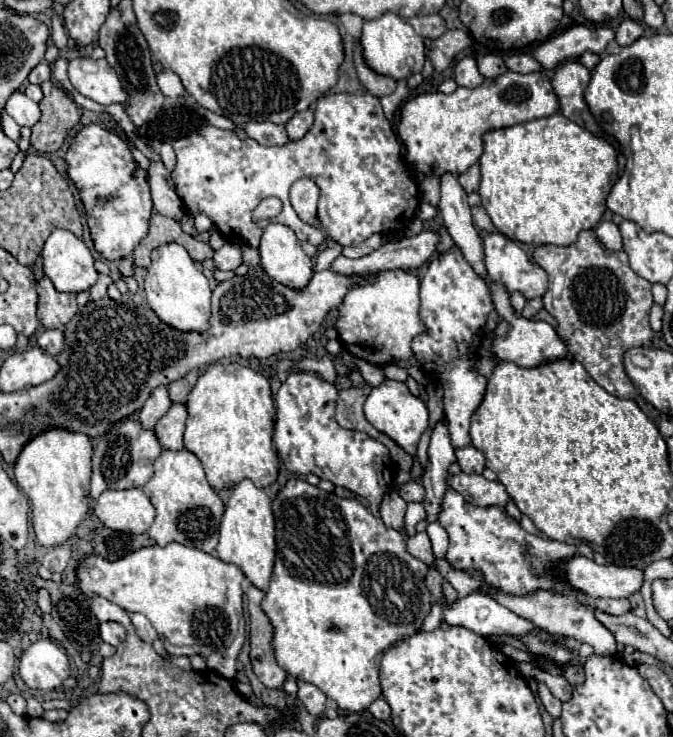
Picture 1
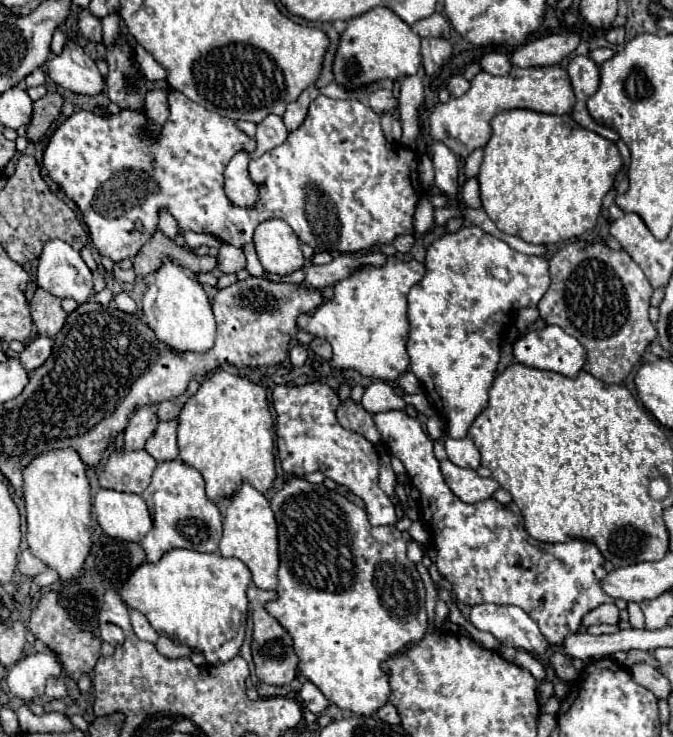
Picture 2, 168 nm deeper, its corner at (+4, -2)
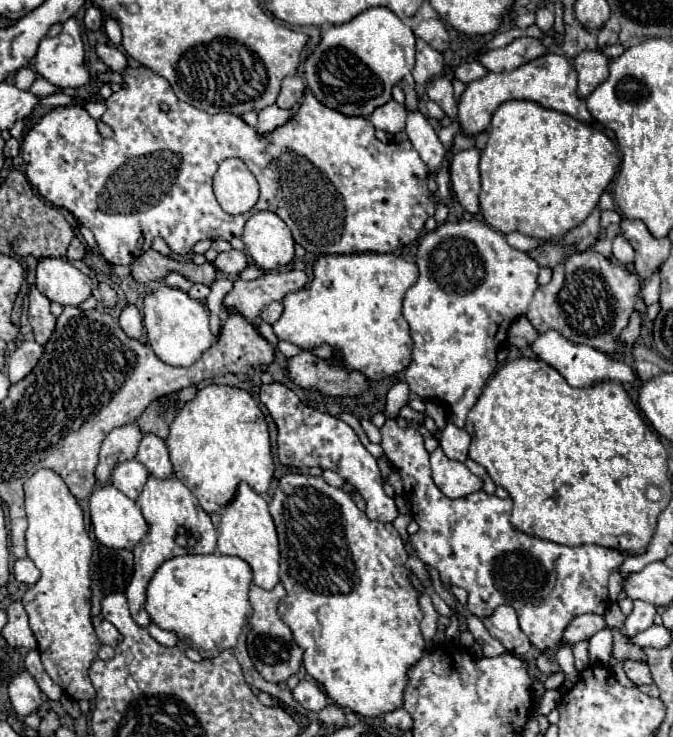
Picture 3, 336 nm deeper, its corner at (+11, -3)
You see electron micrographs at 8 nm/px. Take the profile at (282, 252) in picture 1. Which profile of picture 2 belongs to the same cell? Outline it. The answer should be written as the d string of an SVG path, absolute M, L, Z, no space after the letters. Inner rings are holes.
M273 218L261 222L255 230L255 250L265 272L277 276L289 276L301 270L305 258L301 254L301 240L295 236L287 222Z

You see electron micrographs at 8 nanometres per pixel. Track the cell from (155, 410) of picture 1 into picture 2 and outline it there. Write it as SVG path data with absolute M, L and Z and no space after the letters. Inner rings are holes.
M143 406L139 408L133 418L129 420L129 426L125 430L123 448L125 450L141 450L147 442L147 438L153 434L155 426L159 424L155 406Z

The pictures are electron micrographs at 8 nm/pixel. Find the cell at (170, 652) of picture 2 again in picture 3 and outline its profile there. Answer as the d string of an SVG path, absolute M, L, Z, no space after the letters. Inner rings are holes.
M150 623L150 625L148 625L148 631L150 631L150 635L152 635L160 645L164 645L164 647L174 647L176 641L178 641L178 637L176 637L174 631L160 629L156 623Z

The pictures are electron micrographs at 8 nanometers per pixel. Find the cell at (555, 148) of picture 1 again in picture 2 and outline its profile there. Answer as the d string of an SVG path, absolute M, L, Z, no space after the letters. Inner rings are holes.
M507 110L507 112L501 112L497 114L493 120L491 120L491 138L485 146L485 156L483 156L483 164L481 164L481 170L479 170L479 186L481 186L481 202L483 202L483 210L487 212L487 216L495 222L495 226L505 232L505 234L511 234L511 236L519 236L521 240L529 242L529 244L559 244L559 242L567 242L567 240L573 240L573 238L579 238L583 232L591 230L595 224L597 224L597 218L601 214L601 204L603 204L603 196L609 192L609 188L613 186L615 182L615 176L621 168L621 154L617 150L617 146L595 134L595 132L589 132L585 130L583 126L579 126L569 114L563 114L563 116L553 116L553 114L541 114L541 112L533 112L533 110Z

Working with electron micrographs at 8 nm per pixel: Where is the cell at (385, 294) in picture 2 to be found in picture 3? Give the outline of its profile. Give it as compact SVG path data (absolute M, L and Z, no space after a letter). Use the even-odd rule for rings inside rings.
M352 253L329 254L318 257L312 265L312 283L302 289L288 293L284 301L282 317L272 325L274 333L282 341L298 345L302 351L312 351L320 345L330 345L332 349L342 349L344 365L362 371L370 381L382 381L402 369L412 361L412 337L408 321L402 315L402 301L406 291L418 281L416 263L404 261L393 253Z

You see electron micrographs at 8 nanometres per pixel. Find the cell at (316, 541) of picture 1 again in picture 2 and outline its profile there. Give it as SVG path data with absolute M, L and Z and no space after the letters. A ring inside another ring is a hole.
M289 478L285 482L285 486L271 498L271 508L277 520L277 528L279 528L279 584L277 584L277 598L265 604L265 610L289 632L289 636L293 638L293 650L299 656L299 672L313 682L323 696L337 704L343 710L349 710L353 714L363 714L369 716L373 714L379 706L383 706L389 698L389 684L387 684L387 676L381 670L381 662L389 656L401 654L407 650L407 646L411 642L419 642L419 638L423 638L423 634L429 628L427 622L427 612L425 612L425 588L423 582L419 578L419 572L415 568L415 564L407 558L407 544L401 536L401 532L395 526L371 526L367 520L365 510L361 510L359 506L351 504L345 496L341 496L335 490L327 490L323 484L309 484L305 478Z

